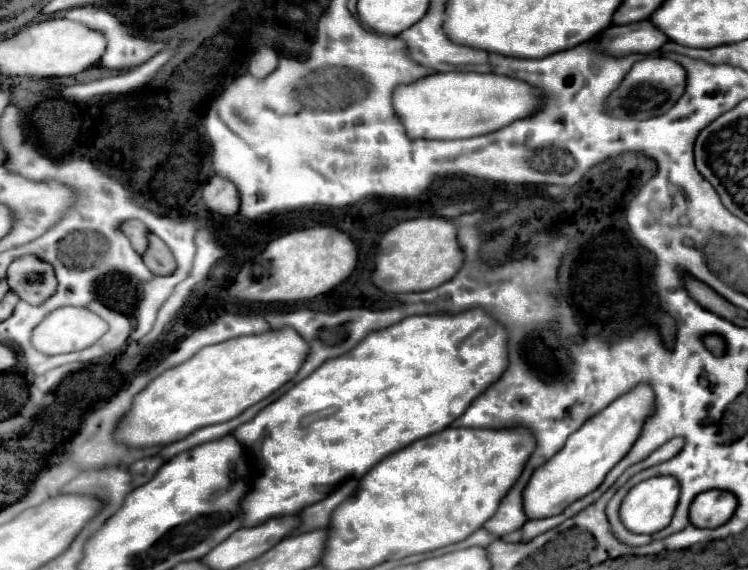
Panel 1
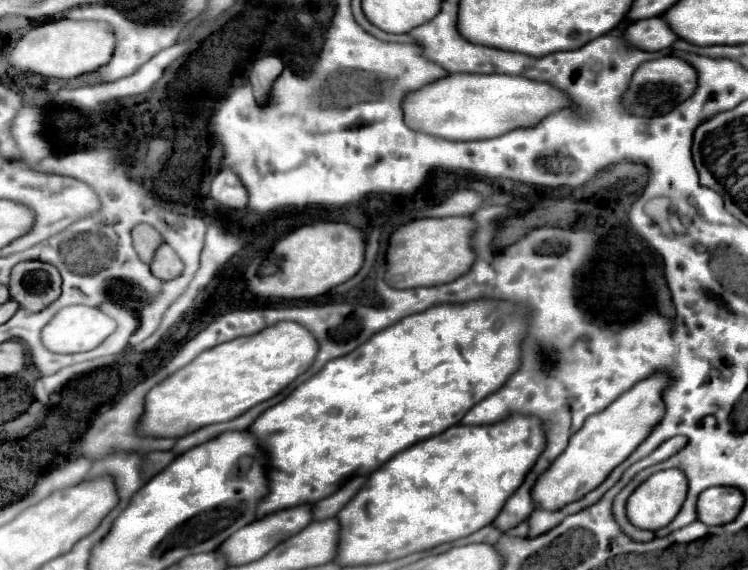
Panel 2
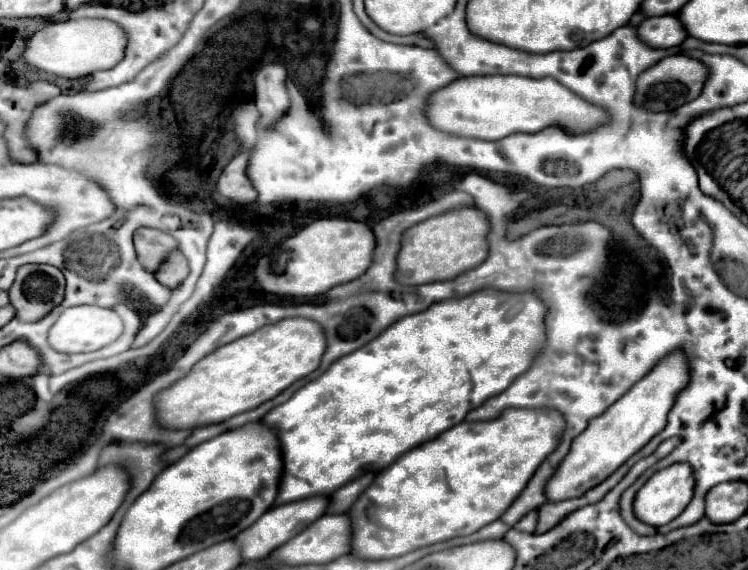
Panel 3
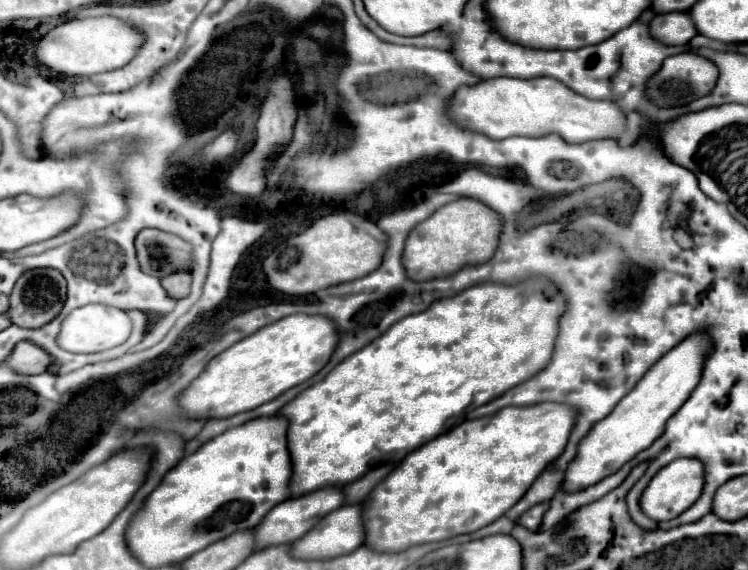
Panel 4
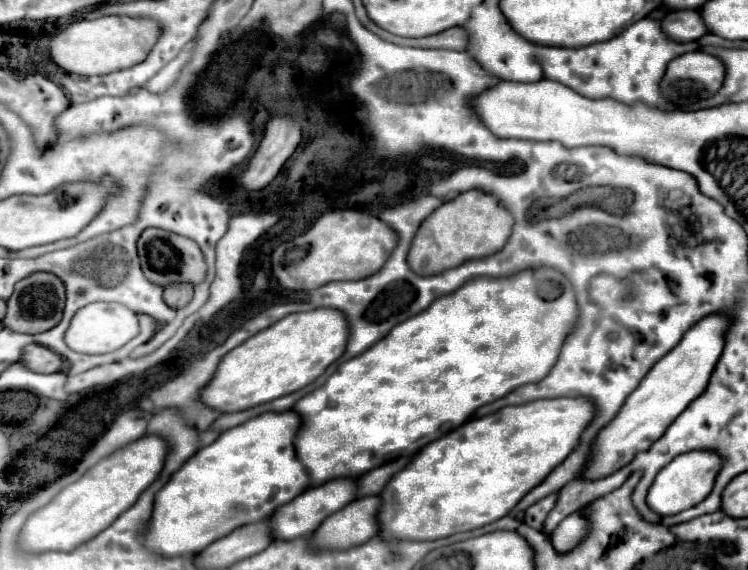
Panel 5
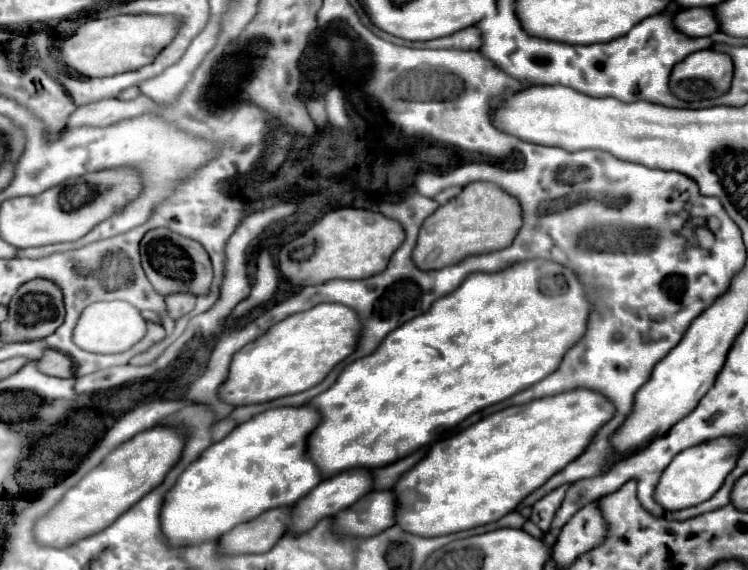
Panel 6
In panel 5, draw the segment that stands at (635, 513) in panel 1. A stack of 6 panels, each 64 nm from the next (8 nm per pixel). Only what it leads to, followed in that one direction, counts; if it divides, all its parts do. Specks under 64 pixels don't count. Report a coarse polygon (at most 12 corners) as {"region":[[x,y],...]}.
{"region":[[714,450],[676,456],[648,492],[660,516],[700,504],[724,460]]}

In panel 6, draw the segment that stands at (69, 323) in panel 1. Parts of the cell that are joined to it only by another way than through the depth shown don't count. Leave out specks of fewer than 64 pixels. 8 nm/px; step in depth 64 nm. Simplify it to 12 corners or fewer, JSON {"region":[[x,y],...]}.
{"region":[[96,302],[82,312],[74,342],[118,354],[146,334],[128,302]]}

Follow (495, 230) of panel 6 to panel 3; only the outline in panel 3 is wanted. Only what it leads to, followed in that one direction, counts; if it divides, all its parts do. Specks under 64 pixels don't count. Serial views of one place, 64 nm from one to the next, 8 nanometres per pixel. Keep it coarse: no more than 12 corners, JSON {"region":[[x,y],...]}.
{"region":[[462,206],[408,228],[398,282],[452,280],[488,256],[488,216]]}

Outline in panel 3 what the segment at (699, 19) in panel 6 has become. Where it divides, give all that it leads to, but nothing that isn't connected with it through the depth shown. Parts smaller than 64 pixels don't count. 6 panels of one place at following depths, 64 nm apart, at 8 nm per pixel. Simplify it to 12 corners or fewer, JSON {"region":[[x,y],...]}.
{"region":[[676,14],[646,18],[638,34],[652,48],[680,46],[688,32]]}

